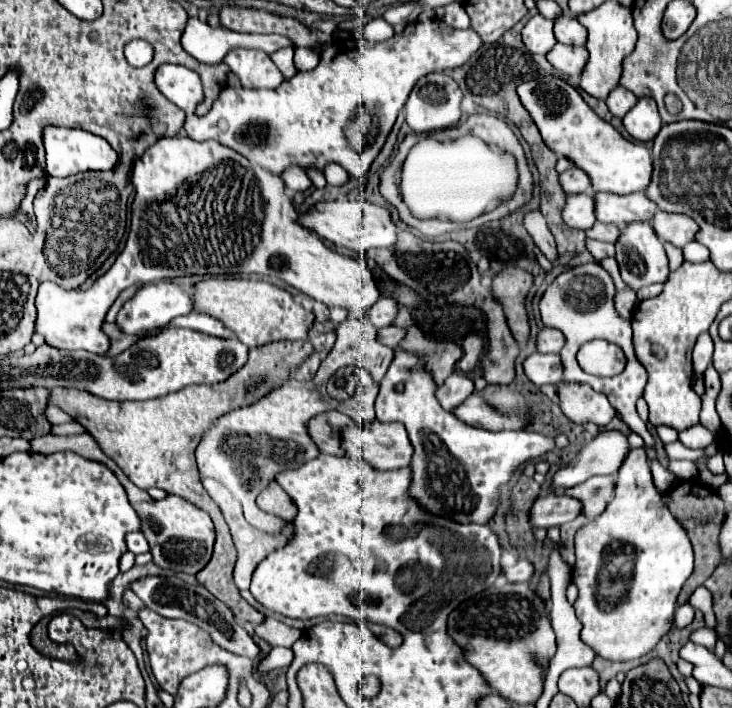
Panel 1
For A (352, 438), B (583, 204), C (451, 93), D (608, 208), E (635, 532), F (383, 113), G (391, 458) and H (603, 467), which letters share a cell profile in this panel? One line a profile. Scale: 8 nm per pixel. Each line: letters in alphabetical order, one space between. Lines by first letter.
A G
B
C
D
E
F
H

